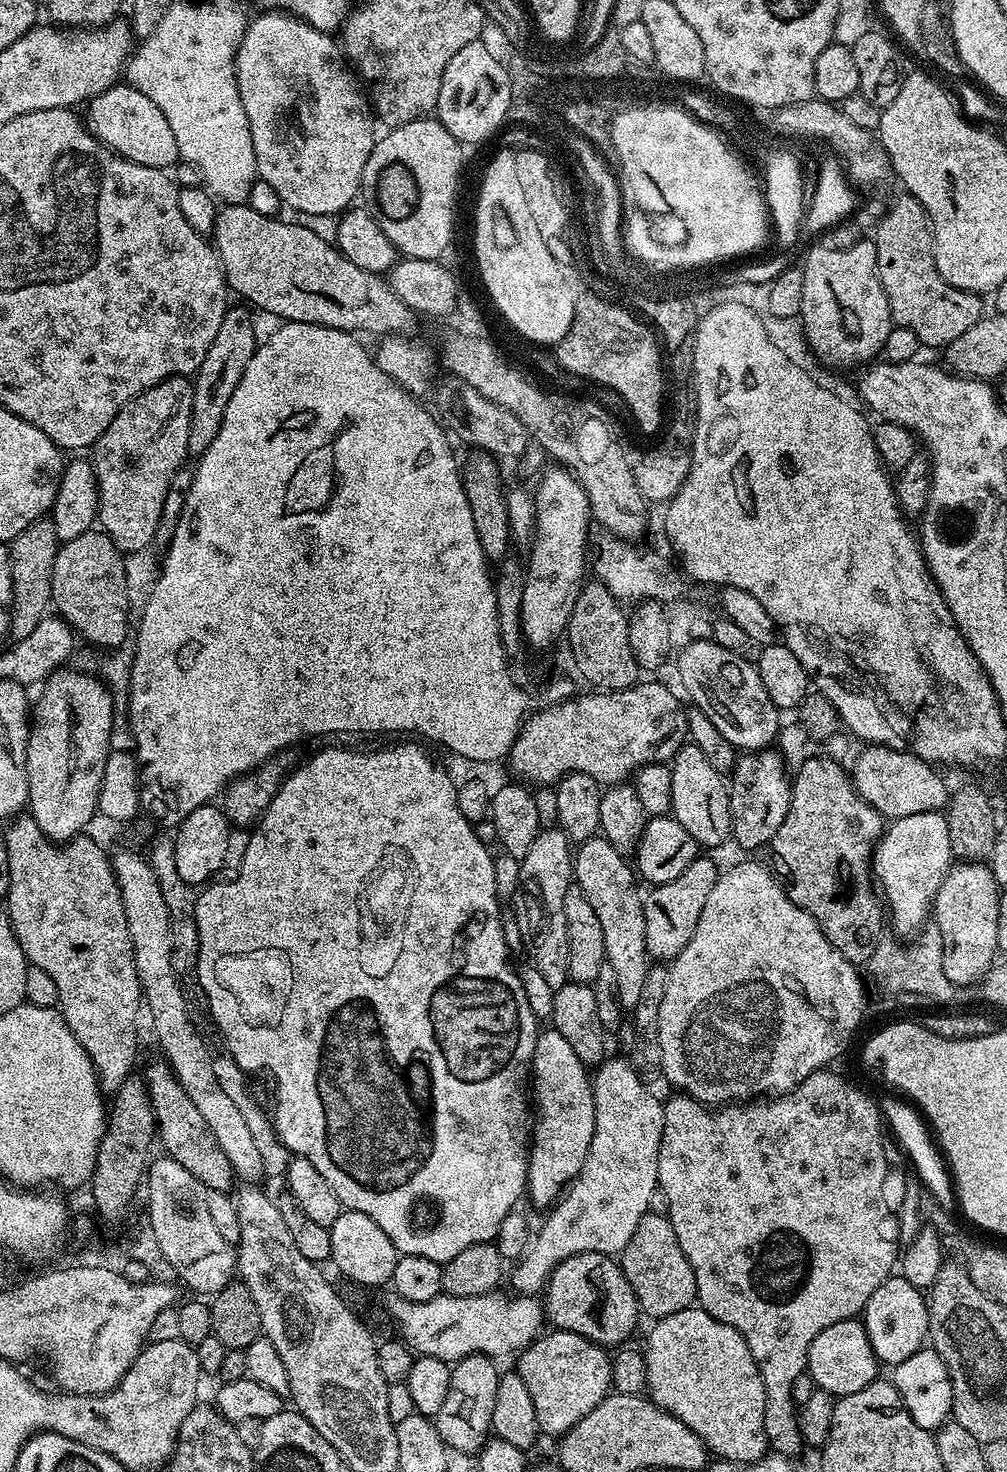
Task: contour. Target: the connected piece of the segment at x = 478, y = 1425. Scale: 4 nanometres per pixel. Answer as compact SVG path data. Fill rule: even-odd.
M467 1356L451 1365L450 1391L446 1394L446 1402L442 1402L442 1410L434 1417L438 1434L453 1453L479 1453L485 1440L492 1432L491 1414L498 1393L501 1369L496 1369L497 1361L491 1356Z

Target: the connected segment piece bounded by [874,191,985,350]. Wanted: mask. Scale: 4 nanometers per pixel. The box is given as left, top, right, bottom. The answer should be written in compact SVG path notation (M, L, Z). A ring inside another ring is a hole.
M909 192L893 195L883 216L875 221L876 273L884 287L892 311L893 325L909 328L918 334L921 345L943 349L954 338L966 334L985 311L979 295L950 286L938 274L934 262L934 238L928 212Z

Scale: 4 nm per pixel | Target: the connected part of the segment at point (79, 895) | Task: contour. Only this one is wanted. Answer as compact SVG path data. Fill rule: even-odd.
M21 814L15 817L8 826L9 828L3 835L6 838L6 854L10 862L10 890L6 897L6 907L12 929L22 946L24 957L28 959L28 963L46 970L46 974L50 974L50 979L54 981L54 986L58 986L58 1010L70 1026L74 1038L78 1038L82 1050L86 1050L86 1054L96 1071L96 1081L100 1084L101 1093L114 1094L128 1081L135 1069L132 1067L136 1064L136 1015L142 1012L142 997L138 982L138 970L134 966L134 946L130 942L130 930L126 926L126 910L122 906L122 894L112 869L109 853L104 853L88 837L88 834L74 836L71 840L61 844L53 842L48 839L46 834L42 834L38 822L34 822L31 814Z

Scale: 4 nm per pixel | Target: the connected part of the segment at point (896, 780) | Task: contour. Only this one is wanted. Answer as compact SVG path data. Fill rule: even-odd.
M881 744L865 747L865 752L856 760L856 769L851 769L850 775L857 792L874 810L878 810L881 816L889 821L901 820L910 814L922 814L923 812L940 812L947 809L950 799L950 788L944 785L944 780L939 776L937 769L928 761L918 758L909 752L899 752L893 748L883 748Z

